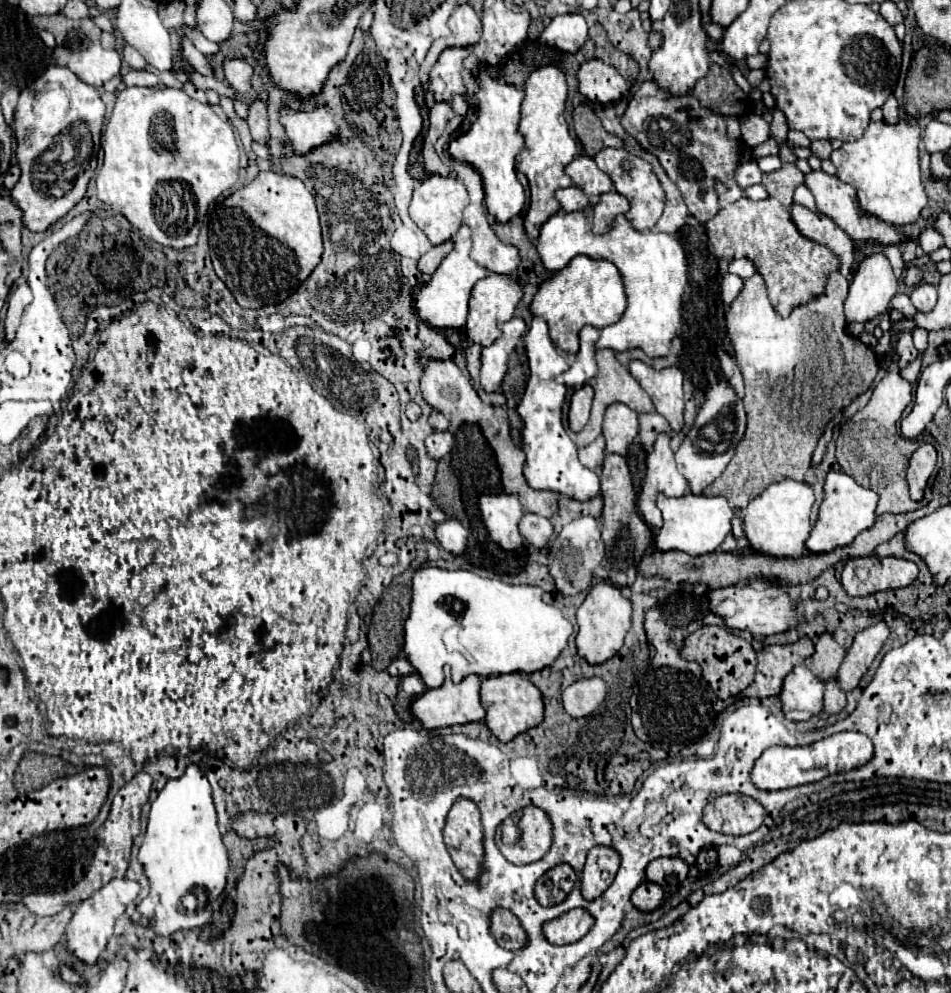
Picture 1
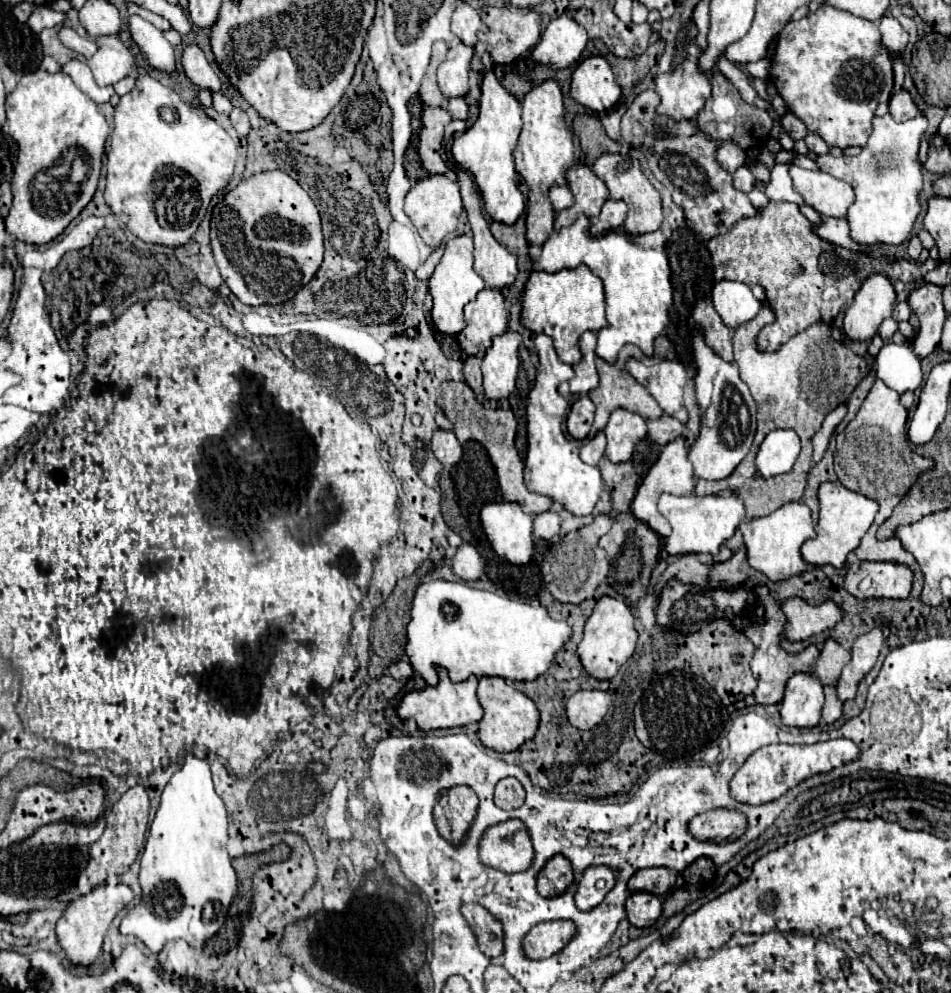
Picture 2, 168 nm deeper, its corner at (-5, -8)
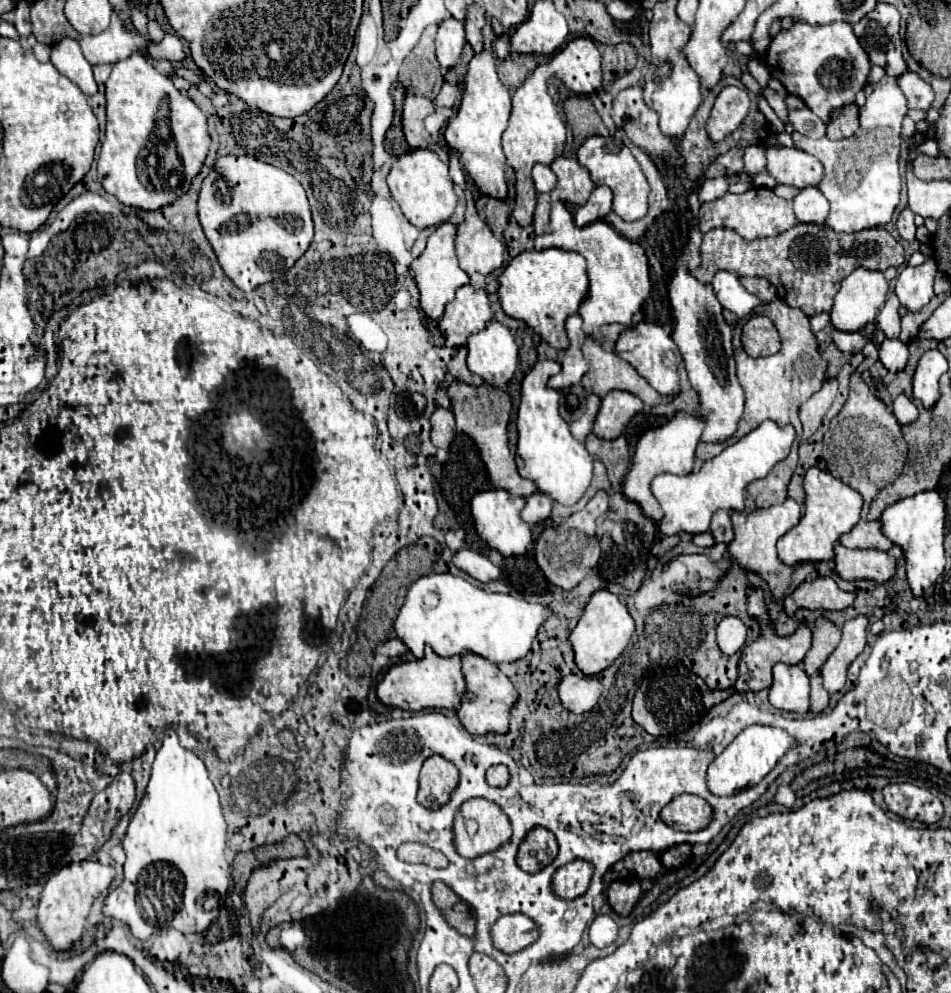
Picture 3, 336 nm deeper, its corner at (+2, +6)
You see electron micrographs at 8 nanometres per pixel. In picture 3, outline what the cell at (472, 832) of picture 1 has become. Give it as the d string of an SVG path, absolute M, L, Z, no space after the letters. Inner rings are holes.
M433 755L423 763L417 801L427 809L439 809L445 803L449 803L451 793L457 785L459 769L451 761Z

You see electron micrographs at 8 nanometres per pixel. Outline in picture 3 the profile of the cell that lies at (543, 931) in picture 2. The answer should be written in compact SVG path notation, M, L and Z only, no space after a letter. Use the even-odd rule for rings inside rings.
M511 913L501 917L493 925L493 943L503 953L517 953L539 939L539 927L531 917L523 913Z

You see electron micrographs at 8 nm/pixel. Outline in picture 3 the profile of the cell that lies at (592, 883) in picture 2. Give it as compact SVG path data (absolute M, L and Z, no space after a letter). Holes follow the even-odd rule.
M577 859L577 861L563 865L561 869L557 869L553 877L555 895L559 895L561 899L581 897L589 889L593 873L595 873L595 867L589 861Z

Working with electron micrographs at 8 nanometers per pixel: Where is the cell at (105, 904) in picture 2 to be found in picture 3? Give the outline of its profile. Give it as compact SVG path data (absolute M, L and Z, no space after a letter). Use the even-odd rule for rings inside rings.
M81 861L71 863L51 875L51 879L43 885L39 907L37 907L37 925L57 951L67 951L75 941L81 939L87 923L87 915L91 911L93 901L109 889L115 879L115 869L109 865L101 865L99 861Z

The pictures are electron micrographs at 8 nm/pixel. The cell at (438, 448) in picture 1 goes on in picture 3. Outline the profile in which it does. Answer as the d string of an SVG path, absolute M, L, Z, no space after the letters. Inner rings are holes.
M437 407L431 415L431 441L437 449L449 449L455 437L455 417L449 409Z

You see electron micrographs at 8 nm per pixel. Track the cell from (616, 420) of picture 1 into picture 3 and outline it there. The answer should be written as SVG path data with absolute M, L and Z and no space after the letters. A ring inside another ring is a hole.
M609 391L597 413L593 433L599 439L617 439L627 423L643 409L643 401L633 393L625 391Z

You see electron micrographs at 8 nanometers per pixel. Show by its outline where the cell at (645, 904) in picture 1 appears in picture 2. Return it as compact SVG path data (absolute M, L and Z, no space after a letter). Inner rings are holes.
M630 893L626 899L626 917L634 927L652 927L662 913L662 903L652 893Z

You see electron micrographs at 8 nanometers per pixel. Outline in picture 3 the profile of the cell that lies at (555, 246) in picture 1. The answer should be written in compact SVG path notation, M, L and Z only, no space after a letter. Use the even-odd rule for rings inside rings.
M555 201L551 205L551 231L535 237L535 249L549 249L559 247L565 251L581 253L587 259L589 271L589 295L579 307L579 315L583 319L583 331L593 341L601 343L603 333L601 325L621 323L631 325L631 319L637 311L641 311L645 299L651 293L651 279L649 279L649 261L645 249L623 237L615 227L607 221L595 221L593 225L577 227L573 225L573 215L565 207L563 201Z

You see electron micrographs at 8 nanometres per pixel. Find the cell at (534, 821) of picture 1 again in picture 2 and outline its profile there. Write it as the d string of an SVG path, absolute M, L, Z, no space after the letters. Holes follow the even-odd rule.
M508 819L488 827L480 839L480 861L504 873L516 873L530 867L534 849L522 821Z

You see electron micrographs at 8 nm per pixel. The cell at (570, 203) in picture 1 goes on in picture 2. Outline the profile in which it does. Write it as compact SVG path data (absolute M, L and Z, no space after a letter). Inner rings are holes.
M566 185L550 187L548 197L550 197L550 203L552 203L554 211L562 211L562 209L568 209L568 207L574 205L574 195Z

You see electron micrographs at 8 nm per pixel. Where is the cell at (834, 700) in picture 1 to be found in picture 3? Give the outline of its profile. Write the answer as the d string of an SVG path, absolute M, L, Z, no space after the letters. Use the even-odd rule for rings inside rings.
M817 673L817 675L811 677L811 707L809 707L809 709L811 709L813 713L821 713L827 705L829 705L829 693L825 691L823 679L821 679L821 675Z

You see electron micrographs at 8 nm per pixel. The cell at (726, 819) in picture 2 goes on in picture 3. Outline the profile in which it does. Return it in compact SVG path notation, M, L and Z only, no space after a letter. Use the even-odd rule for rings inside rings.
M677 795L661 811L661 819L677 831L701 831L713 821L713 807L697 795Z

